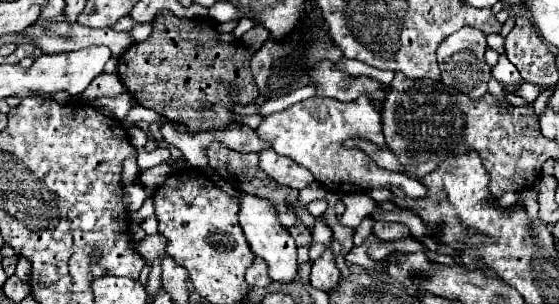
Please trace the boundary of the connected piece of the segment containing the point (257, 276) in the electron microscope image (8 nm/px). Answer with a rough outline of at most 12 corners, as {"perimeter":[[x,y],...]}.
{"perimeter":[[255,258],[245,272],[253,288],[267,288],[269,278],[265,260]]}

